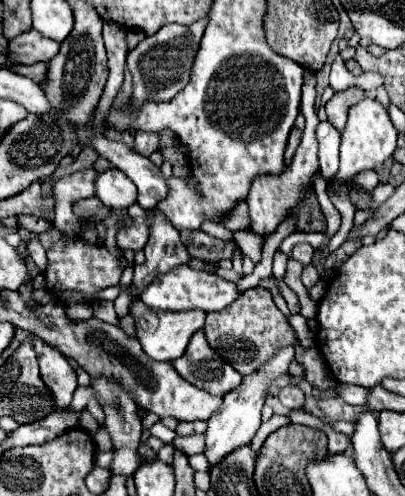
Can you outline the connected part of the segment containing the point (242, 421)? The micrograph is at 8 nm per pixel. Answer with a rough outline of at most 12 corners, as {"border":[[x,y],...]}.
{"border":[[295,348],[243,378],[209,418],[203,456],[219,464],[261,426],[271,382]]}

